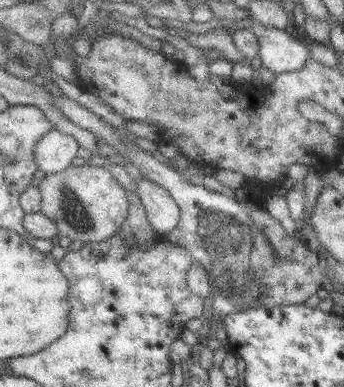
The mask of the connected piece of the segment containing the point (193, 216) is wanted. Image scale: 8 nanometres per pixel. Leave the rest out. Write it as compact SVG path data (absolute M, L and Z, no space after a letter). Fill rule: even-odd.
M54 97L54 108L72 124L111 146L116 154L126 157L125 161L134 165L144 178L167 191L179 208L180 218L174 229L162 234L162 240L187 249L193 261L203 265L210 280L215 314L223 317L255 307L299 304L322 288L324 276L321 270L324 267L317 262L311 269L306 269L295 261L279 261L267 242L267 232L251 220L247 207L231 198L228 192L220 194L200 183L190 184L163 159L156 159L132 142L120 141L112 126L68 97Z

